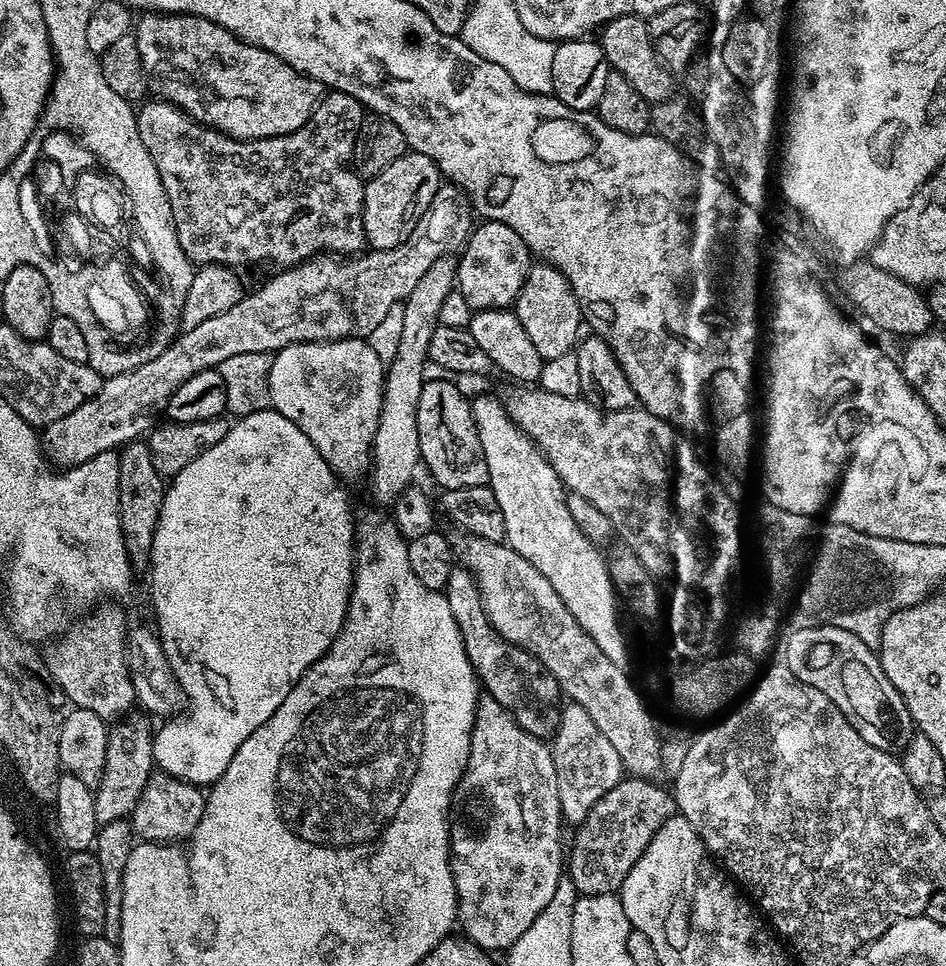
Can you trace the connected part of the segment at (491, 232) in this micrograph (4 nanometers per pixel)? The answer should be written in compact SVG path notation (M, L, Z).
M488 218L485 224L477 223L472 235L463 245L464 253L456 264L455 291L466 298L467 305L473 312L490 310L491 308L511 309L515 305L518 294L526 282L526 274L532 269L534 257L526 242L495 218Z

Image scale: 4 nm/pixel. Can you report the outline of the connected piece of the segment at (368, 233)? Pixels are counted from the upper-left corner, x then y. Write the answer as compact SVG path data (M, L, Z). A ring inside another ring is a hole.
M410 150L365 183L363 230L365 241L373 251L393 249L409 238L441 186L442 177L437 164L433 157Z

